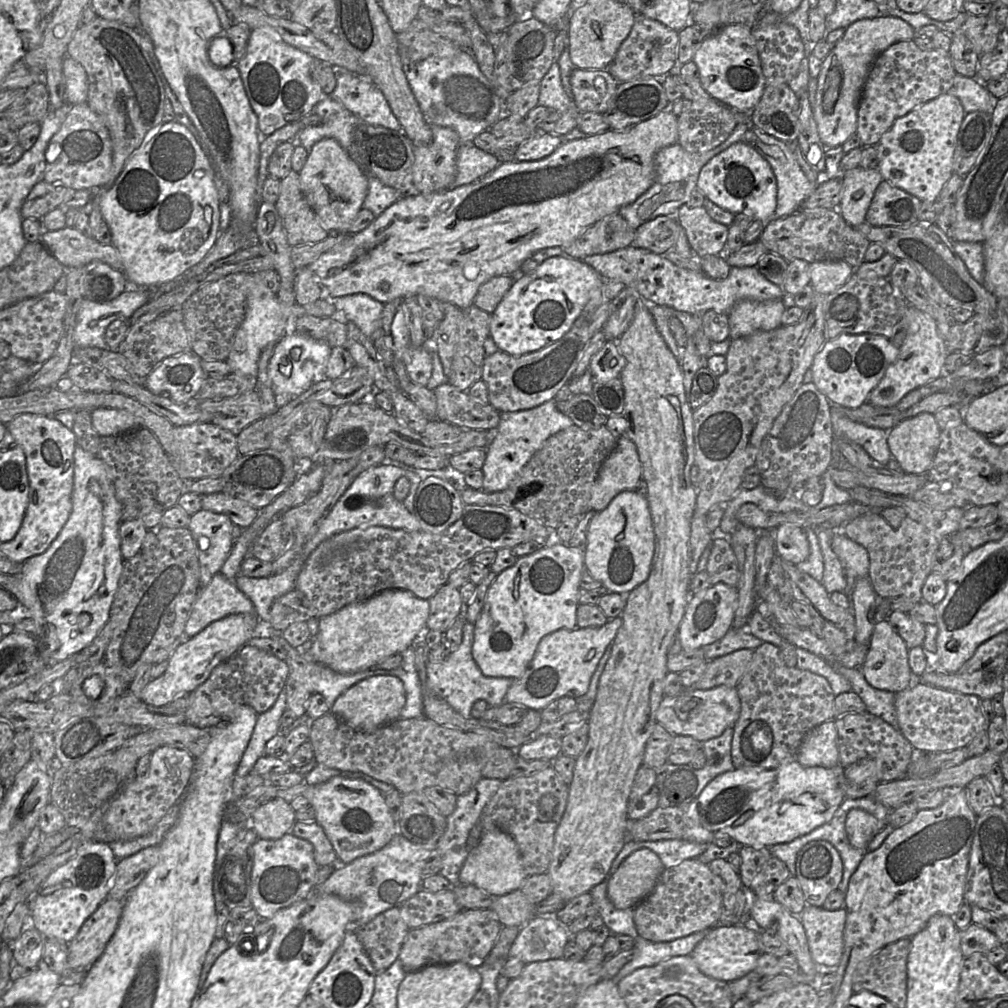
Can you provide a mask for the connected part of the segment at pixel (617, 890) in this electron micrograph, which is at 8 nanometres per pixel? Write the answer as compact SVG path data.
M652 850L633 852L610 878L607 887L609 900L617 909L635 908L652 892L664 868Z

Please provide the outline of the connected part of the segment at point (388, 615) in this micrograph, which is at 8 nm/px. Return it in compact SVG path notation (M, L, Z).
M387 589L372 597L348 604L319 619L319 631L305 649L310 657L334 672L351 674L368 670L389 656L401 654L426 628L430 612L429 599L421 599L408 590Z

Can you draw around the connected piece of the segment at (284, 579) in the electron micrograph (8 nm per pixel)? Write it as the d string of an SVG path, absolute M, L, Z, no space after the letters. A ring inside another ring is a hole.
M303 552L280 574L270 577L253 578L237 575L235 583L252 602L255 614L261 624L269 624L270 608L273 602L296 586L296 579L304 564Z

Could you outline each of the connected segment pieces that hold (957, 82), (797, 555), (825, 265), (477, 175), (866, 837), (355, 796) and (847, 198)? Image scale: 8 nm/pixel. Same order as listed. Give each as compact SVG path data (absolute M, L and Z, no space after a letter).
M960 74L955 75L952 89L948 93L955 95L966 113L983 111L993 114L997 99L986 87L986 83Z
M785 523L773 530L773 536L780 558L795 565L808 558L810 544L805 529Z
M823 260L810 263L810 284L815 292L824 295L835 292L854 273L854 268L843 260Z
M462 143L457 152L456 176L451 189L475 182L496 169L502 162L472 143Z
M862 809L849 811L845 828L850 844L858 849L867 849L871 840L887 825Z
M335 776L318 785L304 781L279 789L276 797L291 802L299 794L305 796L314 808L315 820L324 829L341 864L351 863L358 857L380 850L399 833L399 823L393 820L385 795L364 780Z
M861 166L843 171L841 177L843 189L837 209L850 226L857 227L866 221L867 211L883 177L878 169Z

